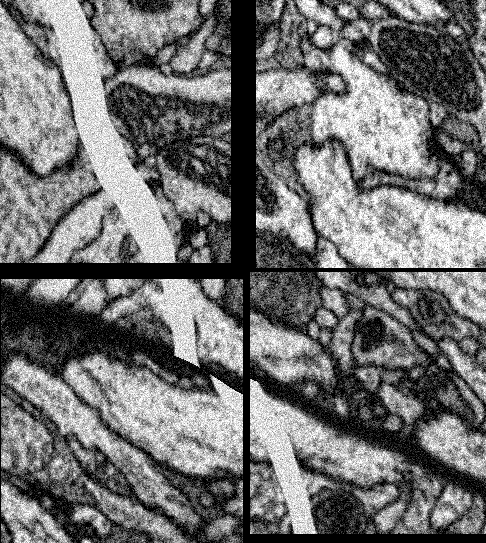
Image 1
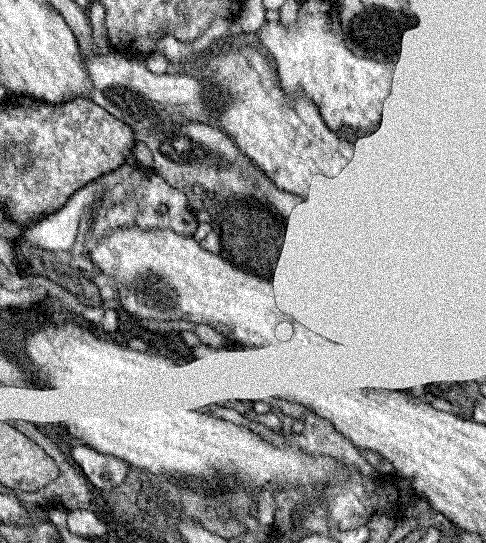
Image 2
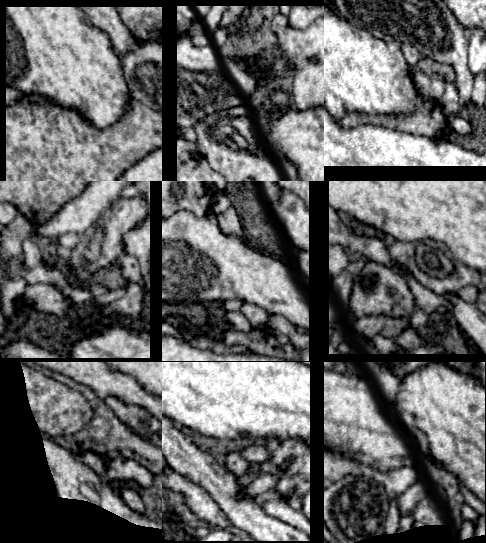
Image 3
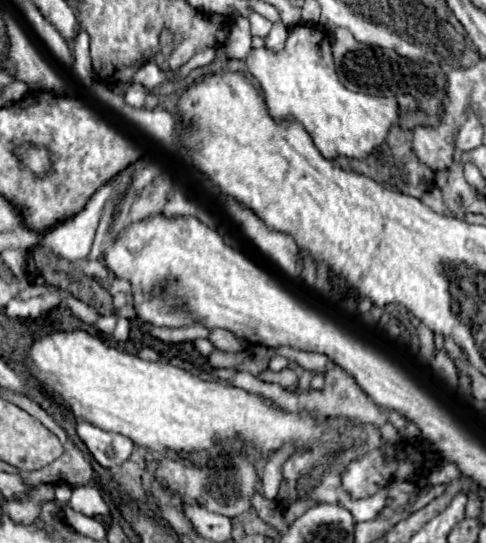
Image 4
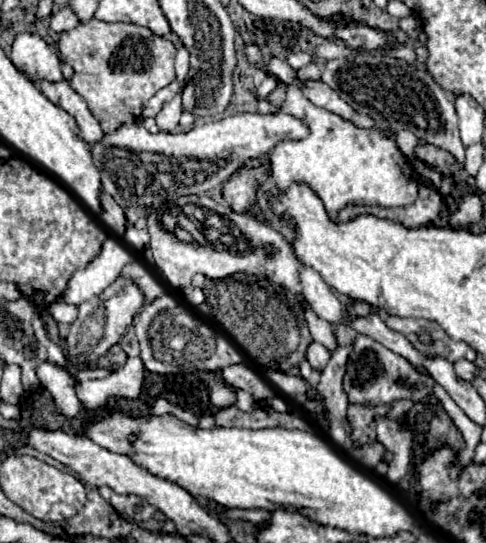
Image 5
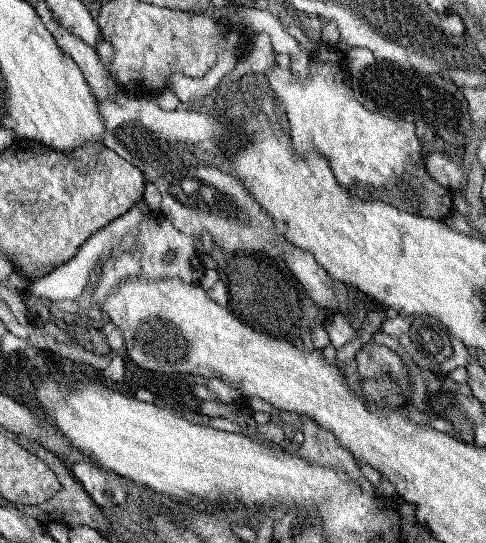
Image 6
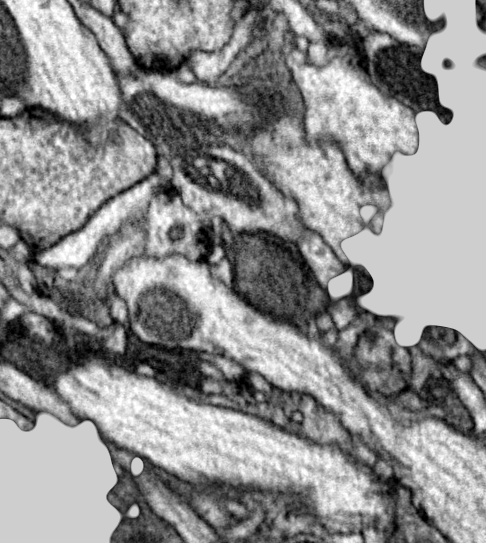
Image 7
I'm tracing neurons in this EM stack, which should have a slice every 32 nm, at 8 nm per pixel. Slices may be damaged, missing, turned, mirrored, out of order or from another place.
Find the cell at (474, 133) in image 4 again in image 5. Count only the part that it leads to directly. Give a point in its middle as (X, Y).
(471, 116)

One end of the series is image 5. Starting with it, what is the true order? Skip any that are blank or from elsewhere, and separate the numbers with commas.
5, 1, 3, 7, 6, 2, 4

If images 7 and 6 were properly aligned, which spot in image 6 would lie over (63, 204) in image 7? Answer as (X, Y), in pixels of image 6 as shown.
(54, 235)

